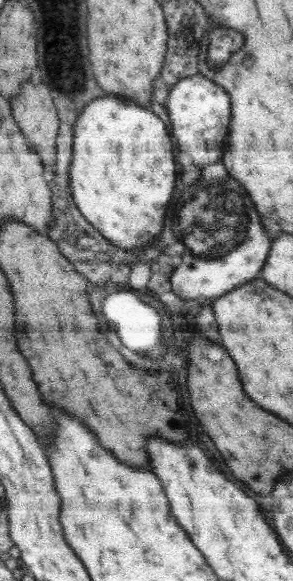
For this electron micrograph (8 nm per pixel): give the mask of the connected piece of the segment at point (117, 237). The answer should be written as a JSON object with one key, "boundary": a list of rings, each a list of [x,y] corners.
{"boundary":[[[121,95],[101,96],[87,103],[73,129],[73,155],[69,167],[71,195],[76,208],[103,236],[123,249],[143,247],[163,230],[165,204],[171,200],[175,182],[175,164],[165,124],[136,99]]]}

